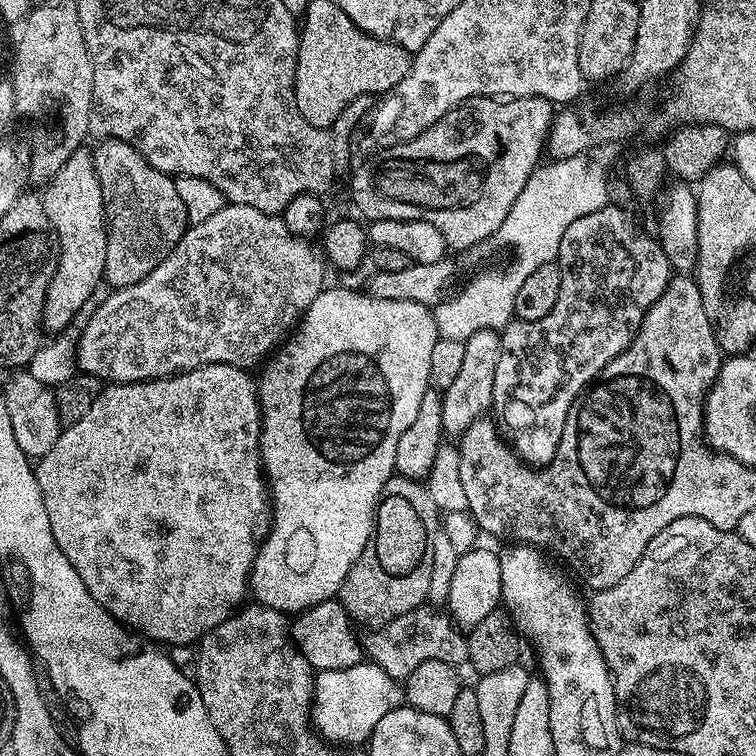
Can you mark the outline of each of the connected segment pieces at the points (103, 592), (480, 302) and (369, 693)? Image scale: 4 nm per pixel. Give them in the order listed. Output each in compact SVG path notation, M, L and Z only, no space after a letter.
M203 364L200 368L191 368L188 372L179 372L177 376L161 380L143 380L137 384L109 383L98 394L88 413L61 431L58 442L50 446L50 454L35 461L38 490L42 490L46 514L50 514L50 530L54 530L58 550L70 558L72 568L78 570L78 578L86 582L86 590L90 590L93 598L115 620L161 646L195 645L211 628L237 611L249 595L248 575L252 572L256 549L270 527L270 493L260 463L260 393L252 375L251 371L238 366Z
M575 156L536 167L522 194L518 194L514 206L510 206L506 222L498 226L490 241L491 247L496 248L508 248L512 244L512 257L505 262L504 272L500 268L488 268L478 273L460 293L449 295L432 309L439 338L465 341L470 334L478 334L478 330L503 330L513 320L514 302L522 282L526 282L538 266L546 266L559 257L562 234L570 230L570 222L578 222L578 218L609 203L608 176L598 161L588 159L592 158Z
M369 660L338 671L317 671L313 677L311 725L321 739L336 746L367 743L373 728L392 709L403 705L403 685Z

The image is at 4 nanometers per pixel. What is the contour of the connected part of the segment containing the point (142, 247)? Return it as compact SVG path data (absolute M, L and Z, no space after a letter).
M101 139L97 148L94 148L92 157L94 166L98 170L98 182L102 186L104 199L104 213L108 223L108 237L106 238L106 266L104 267L104 280L113 289L125 288L150 274L174 250L174 246L183 238L190 227L188 211L178 198L176 181L167 172L150 166L142 158L132 144L121 140Z

